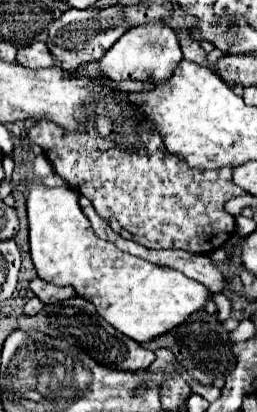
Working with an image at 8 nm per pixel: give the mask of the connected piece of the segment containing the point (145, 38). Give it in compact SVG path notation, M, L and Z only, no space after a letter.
M166 22L144 24L130 28L98 62L102 74L110 80L150 80L154 84L172 78L178 62L182 60L182 50L176 32Z

